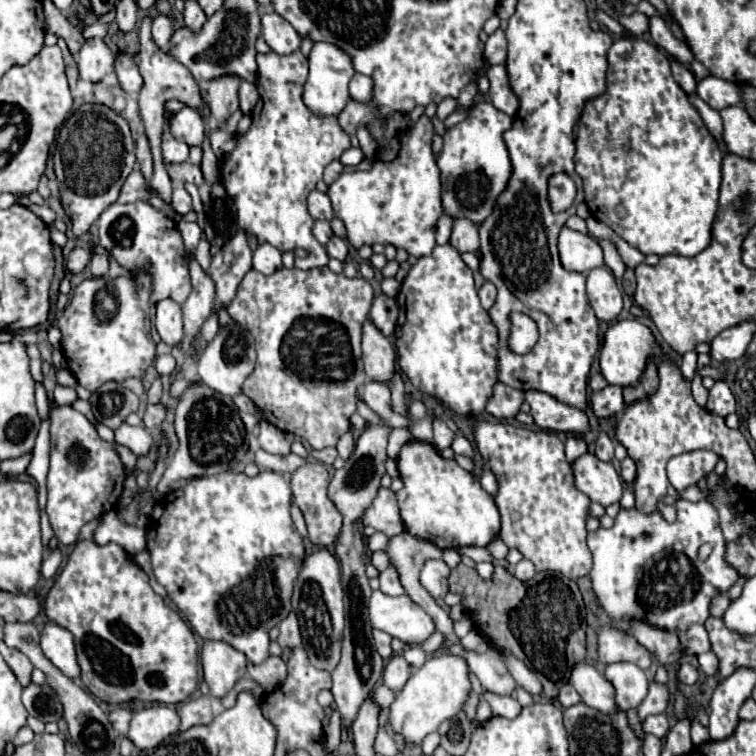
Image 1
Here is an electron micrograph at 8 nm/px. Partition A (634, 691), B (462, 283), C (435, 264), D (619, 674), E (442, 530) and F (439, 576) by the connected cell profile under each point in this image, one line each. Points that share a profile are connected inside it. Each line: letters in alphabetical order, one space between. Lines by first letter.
A D
B C
E
F

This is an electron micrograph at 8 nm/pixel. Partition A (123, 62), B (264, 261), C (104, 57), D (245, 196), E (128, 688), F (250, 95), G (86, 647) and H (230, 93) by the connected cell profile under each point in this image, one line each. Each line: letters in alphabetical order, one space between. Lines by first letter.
A
B
C
D
E G
F
H

